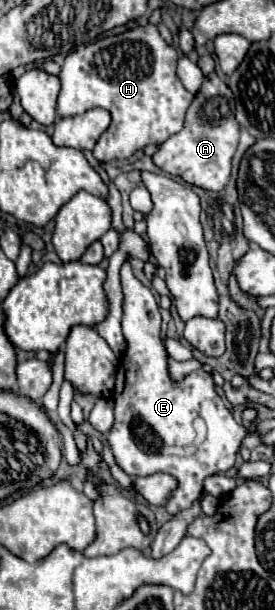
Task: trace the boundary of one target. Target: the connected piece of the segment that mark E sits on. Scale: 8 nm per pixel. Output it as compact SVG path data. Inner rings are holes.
M124 262L120 270L122 284L122 332L126 338L126 352L120 360L116 374L114 400L114 426L108 434L108 444L114 452L116 464L128 474L156 474L170 472L178 478L178 488L166 504L170 514L192 506L202 494L202 480L214 474L222 474L234 466L236 452L246 436L224 400L218 396L214 380L208 372L196 370L174 382L168 370L168 356L160 338L160 308L150 288L146 288L132 274L130 262ZM202 418L208 426L204 440L196 442L194 420Z

